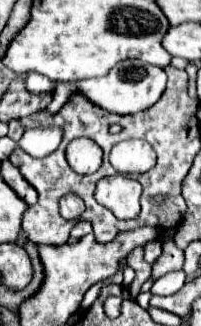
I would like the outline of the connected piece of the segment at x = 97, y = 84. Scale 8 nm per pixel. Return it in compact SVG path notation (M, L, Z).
M126 59L122 63L118 63L108 75L98 77L98 79L86 79L86 81L70 81L70 83L58 83L54 87L52 93L52 101L46 107L48 113L58 113L62 109L62 105L68 101L68 97L72 95L72 91L82 91L92 103L96 103L98 107L110 111L110 113L118 113L118 115L128 115L128 113L138 113L138 111L146 111L150 109L164 93L166 89L166 73L160 67L154 65L146 65L138 59Z

